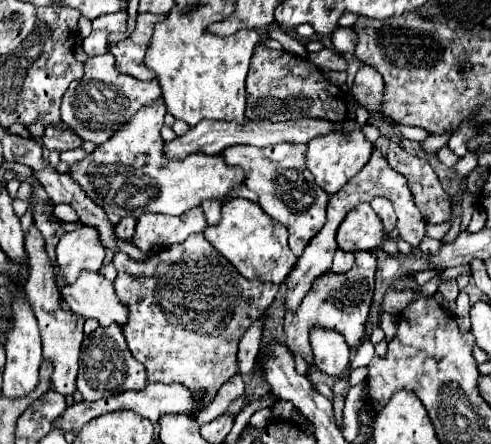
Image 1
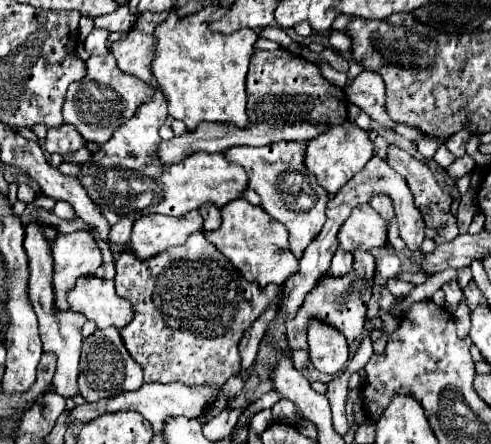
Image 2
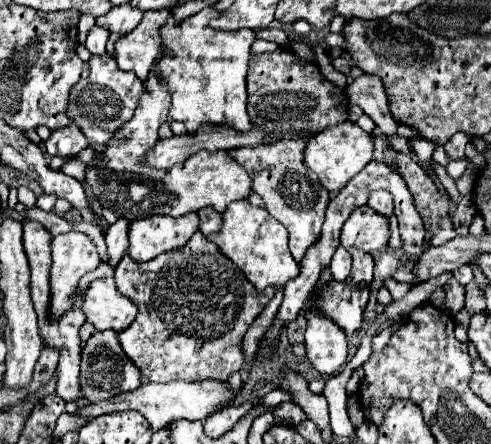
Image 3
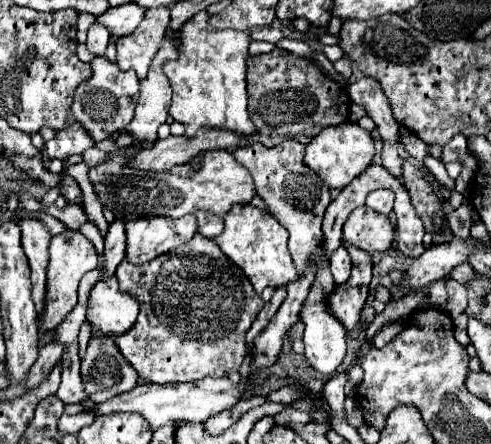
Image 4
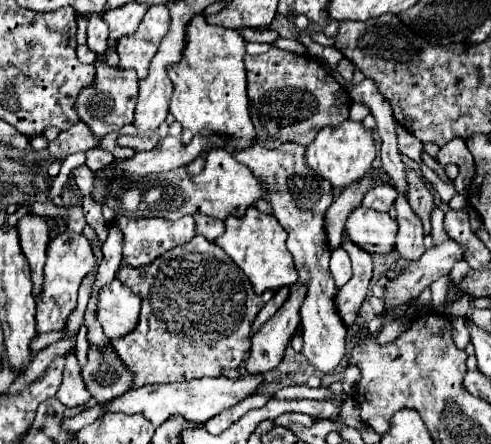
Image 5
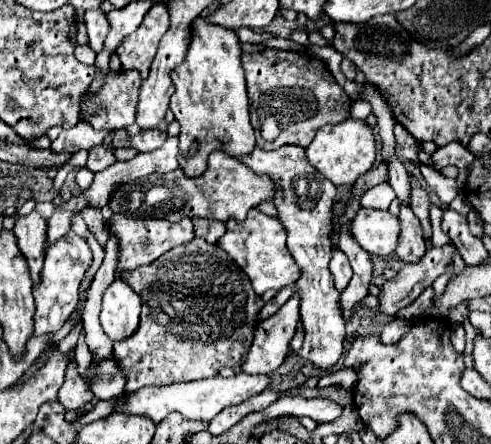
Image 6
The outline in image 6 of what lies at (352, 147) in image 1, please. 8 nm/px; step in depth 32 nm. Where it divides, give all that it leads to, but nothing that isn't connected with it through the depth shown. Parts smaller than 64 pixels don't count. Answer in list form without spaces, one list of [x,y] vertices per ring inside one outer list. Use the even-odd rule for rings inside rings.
[[[348,118],[334,126],[324,126],[316,132],[312,144],[306,148],[306,156],[310,164],[326,176],[334,186],[352,186],[362,174],[366,174],[376,160],[374,146],[374,130],[366,124],[366,120]]]

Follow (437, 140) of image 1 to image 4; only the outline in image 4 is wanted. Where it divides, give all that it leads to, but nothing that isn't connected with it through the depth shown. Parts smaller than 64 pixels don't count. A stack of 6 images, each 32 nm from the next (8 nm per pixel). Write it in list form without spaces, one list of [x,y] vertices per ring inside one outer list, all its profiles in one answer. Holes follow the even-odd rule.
[[[400,134],[400,142],[402,142],[406,154],[412,156],[412,158],[416,158],[418,162],[422,162],[424,156],[428,154],[428,144],[424,144],[424,142],[422,142],[420,138],[416,138],[414,134]]]

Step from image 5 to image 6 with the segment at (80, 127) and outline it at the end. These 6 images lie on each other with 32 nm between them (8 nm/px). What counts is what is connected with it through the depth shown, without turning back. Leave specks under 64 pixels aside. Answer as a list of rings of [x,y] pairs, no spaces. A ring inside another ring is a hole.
[[[80,120],[74,128],[62,130],[62,134],[52,142],[50,150],[52,152],[70,152],[70,154],[74,154],[74,152],[78,152],[82,148],[90,150],[92,146],[100,144],[104,140],[104,136],[106,134],[96,132],[88,122]]]

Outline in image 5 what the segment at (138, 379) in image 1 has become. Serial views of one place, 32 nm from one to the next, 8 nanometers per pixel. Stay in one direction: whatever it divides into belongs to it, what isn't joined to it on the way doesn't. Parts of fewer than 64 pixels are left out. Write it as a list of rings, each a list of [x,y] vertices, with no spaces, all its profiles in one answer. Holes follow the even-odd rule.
[[[90,348],[88,362],[82,368],[82,378],[94,400],[108,402],[130,388],[132,372],[112,348],[108,348],[106,354],[100,354],[98,348]]]

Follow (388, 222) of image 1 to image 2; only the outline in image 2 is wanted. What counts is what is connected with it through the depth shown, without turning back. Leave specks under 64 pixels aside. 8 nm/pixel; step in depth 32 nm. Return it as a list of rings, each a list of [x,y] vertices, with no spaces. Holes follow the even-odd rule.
[[[378,194],[378,196],[372,196],[372,200],[368,202],[380,216],[384,216],[386,222],[390,222],[394,218],[394,208],[392,208],[392,200],[390,196],[386,194]]]

